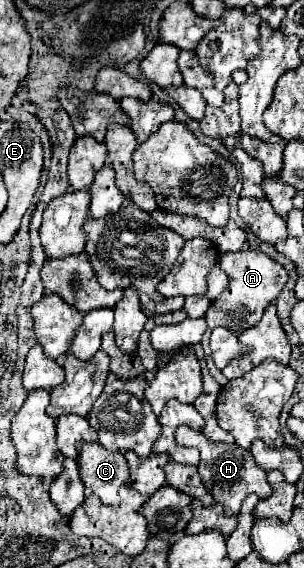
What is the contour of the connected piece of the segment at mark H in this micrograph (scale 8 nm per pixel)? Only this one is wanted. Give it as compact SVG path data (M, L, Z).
M180 425L176 429L176 441L178 441L178 445L190 445L190 447L196 447L200 451L200 463L198 463L200 477L202 477L204 485L208 487L208 491L212 493L214 501L224 503L226 511L230 515L236 515L240 511L244 499L252 493L260 495L262 499L272 495L272 485L266 479L266 471L256 465L250 451L244 451L238 445L228 445L222 441L210 441L204 437L202 431L194 431L188 425Z

